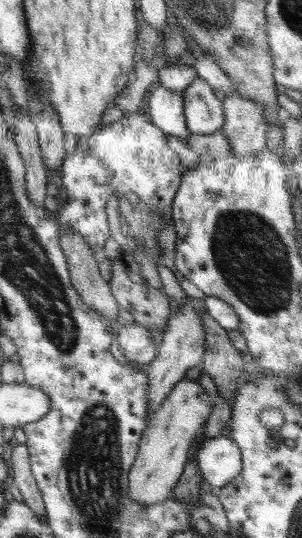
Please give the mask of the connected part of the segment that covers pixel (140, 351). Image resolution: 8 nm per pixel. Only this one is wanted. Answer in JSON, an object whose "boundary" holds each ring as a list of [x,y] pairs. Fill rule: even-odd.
{"boundary":[[[134,322],[117,327],[115,336],[120,352],[132,365],[149,364],[158,353],[158,346],[156,346],[150,331]]]}

